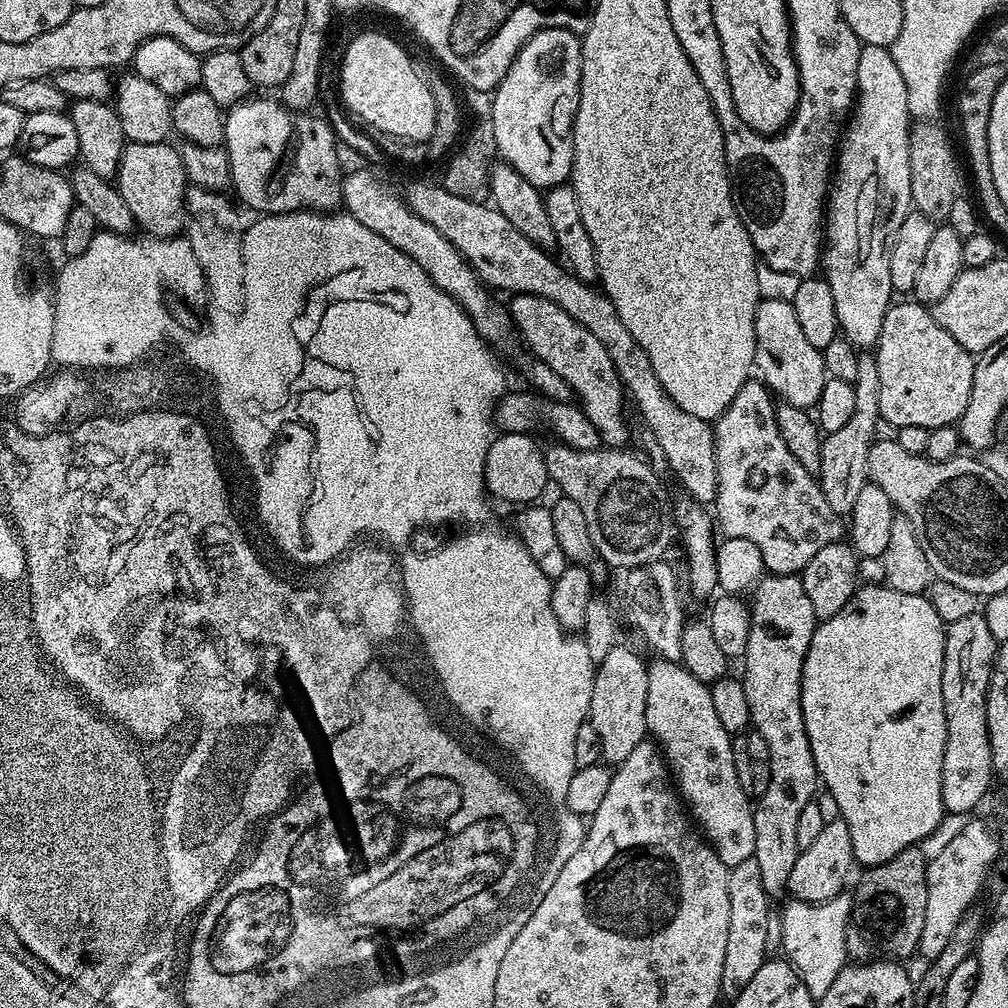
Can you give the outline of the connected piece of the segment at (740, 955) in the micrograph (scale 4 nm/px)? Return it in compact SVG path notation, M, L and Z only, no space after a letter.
M755 858L729 868L726 891L730 893L730 930L726 930L726 955L722 962L720 994L725 1001L731 1002L738 994L742 994L742 990L746 990L746 985L754 979L754 974L758 974L765 960L769 959L766 929L774 906L762 886L762 870L758 870Z

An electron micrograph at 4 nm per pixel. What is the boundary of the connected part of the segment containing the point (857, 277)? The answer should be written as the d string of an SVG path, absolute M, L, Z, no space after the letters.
M863 45L858 54L854 107L843 129L834 160L834 175L826 201L826 243L822 248L822 276L834 294L834 310L838 314L840 332L857 350L875 349L882 334L882 318L886 318L886 310L894 303L890 250L894 250L894 238L898 238L898 229L913 207L910 190L911 133L908 91L906 82L902 82L898 62L894 62L887 47Z

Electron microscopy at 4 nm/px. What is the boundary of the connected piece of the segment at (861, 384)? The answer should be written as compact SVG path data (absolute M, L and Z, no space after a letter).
M864 354L859 357L858 376L854 383L854 415L845 422L842 430L827 433L822 439L820 470L818 479L822 494L826 494L826 502L830 510L841 518L851 517L854 501L862 486L869 483L868 459L874 441L877 439L876 423L881 423L880 403L878 402L878 366L876 357Z

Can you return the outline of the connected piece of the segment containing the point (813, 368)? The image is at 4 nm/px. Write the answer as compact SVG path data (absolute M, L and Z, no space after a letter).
M761 299L760 303L756 305L754 334L756 335L756 345L754 346L755 375L766 385L773 397L779 398L783 403L805 410L815 409L822 398L822 386L830 377L823 362L821 349L816 348L806 339L802 325L798 322L798 314L794 314L792 302L790 300Z

